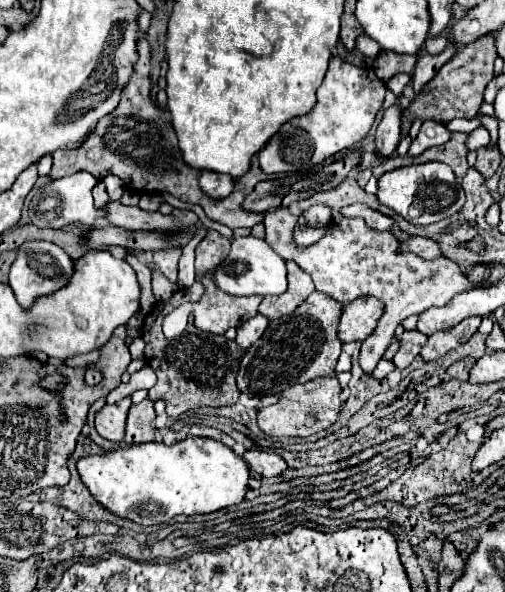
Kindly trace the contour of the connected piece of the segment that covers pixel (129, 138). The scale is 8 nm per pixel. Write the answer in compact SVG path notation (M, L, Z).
M146 38L138 40L138 52L140 60L134 72L134 80L128 82L126 90L122 92L122 102L118 108L106 118L98 120L98 126L90 138L78 146L78 150L58 150L54 152L54 166L50 172L52 180L58 180L62 176L70 176L74 172L86 170L94 174L96 178L104 178L106 174L116 174L124 180L126 188L136 194L156 194L156 192L168 192L184 202L200 204L210 220L216 220L220 224L234 228L252 228L258 224L264 216L262 214L250 214L250 212L236 212L244 200L244 194L240 190L234 190L230 196L214 200L206 198L208 194L200 188L198 178L200 170L192 168L184 162L182 150L178 148L176 130L170 122L168 112L164 112L154 100L152 100L152 80L150 80L150 44Z

